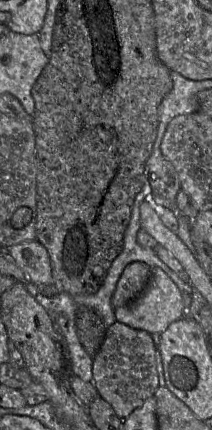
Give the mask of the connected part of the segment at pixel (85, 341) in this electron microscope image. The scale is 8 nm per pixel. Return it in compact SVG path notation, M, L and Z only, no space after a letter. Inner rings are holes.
M146 168L143 175L143 188L137 194L132 208L131 220L125 232L124 247L120 255L113 261L108 274L98 290L98 292L89 295L72 295L66 292L61 292L56 296L45 296L41 294L35 285L32 283L27 285L30 294L42 305L51 317L54 328L57 332L64 335L67 349L69 352L69 359L71 363L72 373L79 377L82 381L93 380L93 358L100 350L106 333L111 325L117 322L116 309L112 305L112 296L116 289L117 283L124 271L124 269L132 262L144 262L151 268L161 268L176 284L181 292L184 302L185 295L193 292L191 284L182 280L175 272L173 272L160 258L156 255L153 249L141 246L138 243L137 236L141 228L140 222L140 206L144 200L150 200L154 194L148 182L148 168Z

